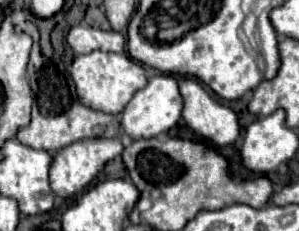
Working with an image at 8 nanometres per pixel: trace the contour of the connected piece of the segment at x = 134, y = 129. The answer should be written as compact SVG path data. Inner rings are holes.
M166 74L152 76L148 80L148 84L142 90L138 90L134 94L134 98L128 102L128 106L124 108L122 130L134 140L164 134L178 124L178 120L182 116L182 104L184 104L184 100L182 100L182 94L178 92L178 84L176 84L174 76L166 76Z

